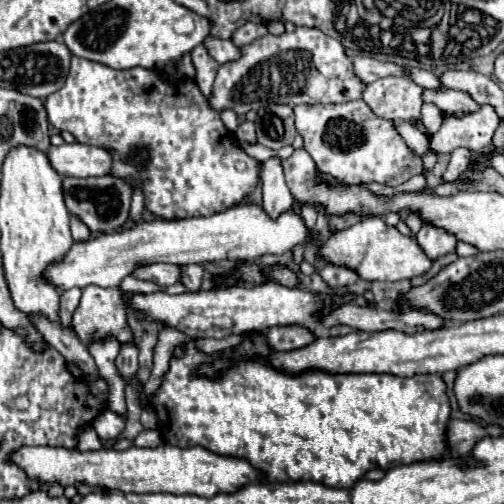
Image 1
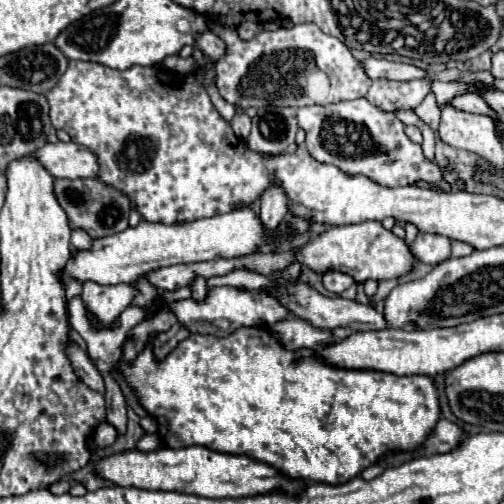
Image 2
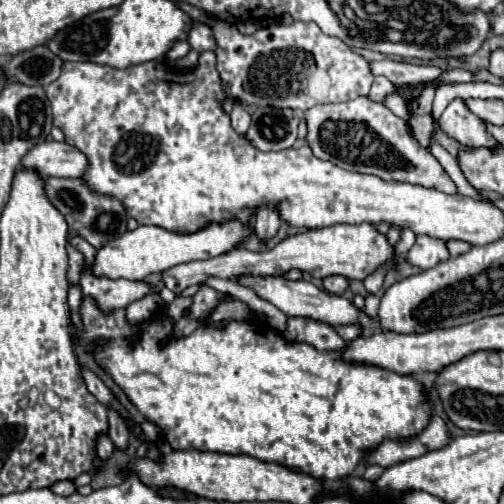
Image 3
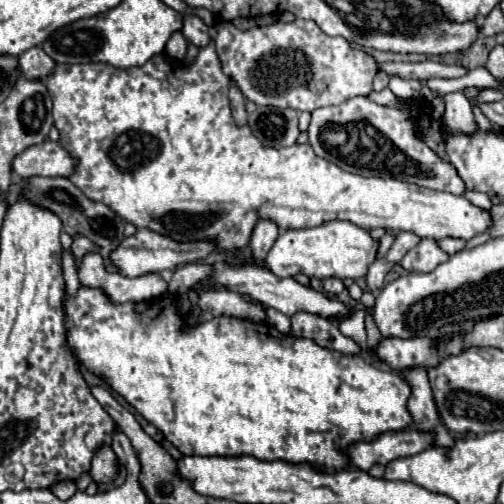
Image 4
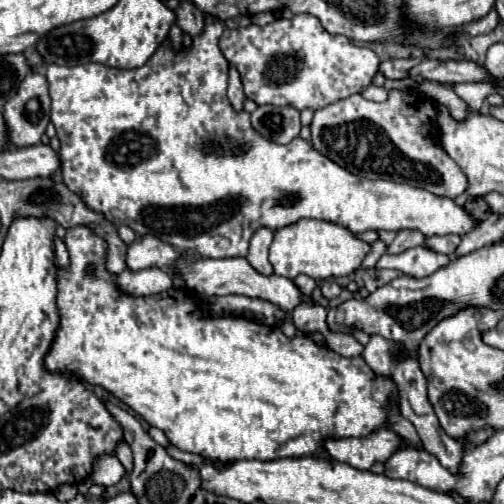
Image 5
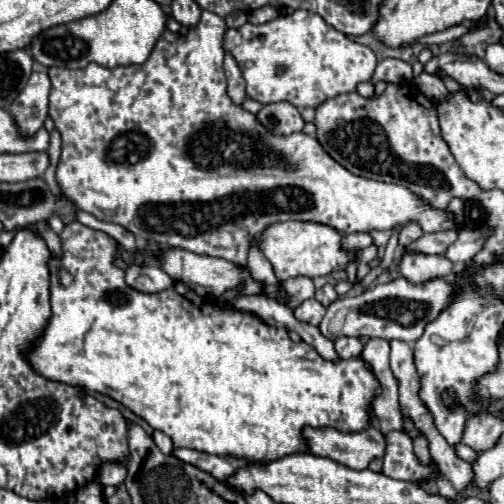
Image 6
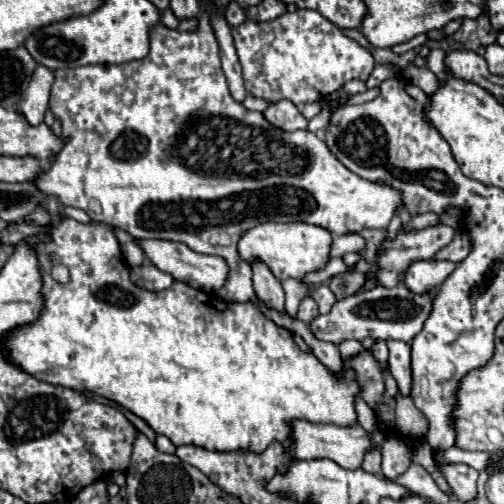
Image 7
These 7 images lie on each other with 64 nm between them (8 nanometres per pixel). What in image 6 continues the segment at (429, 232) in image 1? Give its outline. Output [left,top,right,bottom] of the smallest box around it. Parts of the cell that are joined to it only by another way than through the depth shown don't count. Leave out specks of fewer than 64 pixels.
[396,252,454,284]

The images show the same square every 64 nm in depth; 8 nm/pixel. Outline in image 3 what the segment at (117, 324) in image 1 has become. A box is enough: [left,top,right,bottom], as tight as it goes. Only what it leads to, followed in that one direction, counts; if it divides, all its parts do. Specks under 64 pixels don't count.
[80,272,150,314]

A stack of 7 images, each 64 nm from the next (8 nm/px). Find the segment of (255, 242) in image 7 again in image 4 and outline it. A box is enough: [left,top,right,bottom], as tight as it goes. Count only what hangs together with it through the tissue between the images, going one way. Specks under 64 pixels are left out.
[268,222,378,280]

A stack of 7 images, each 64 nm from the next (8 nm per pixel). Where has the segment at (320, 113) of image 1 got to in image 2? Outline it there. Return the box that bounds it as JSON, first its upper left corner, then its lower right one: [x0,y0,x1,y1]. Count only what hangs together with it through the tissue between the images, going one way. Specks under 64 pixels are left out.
[296,98,450,190]

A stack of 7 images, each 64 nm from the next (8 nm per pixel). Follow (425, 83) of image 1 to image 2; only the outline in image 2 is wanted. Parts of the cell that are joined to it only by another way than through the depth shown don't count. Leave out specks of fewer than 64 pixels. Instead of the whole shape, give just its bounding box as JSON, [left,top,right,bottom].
[432,82,478,106]

